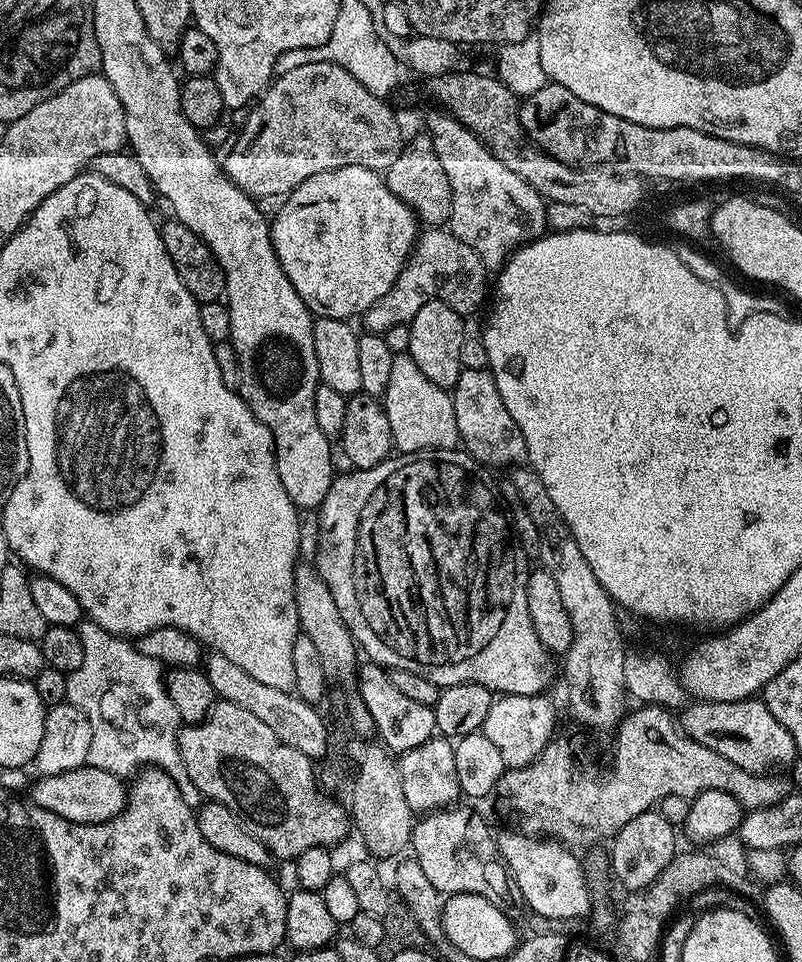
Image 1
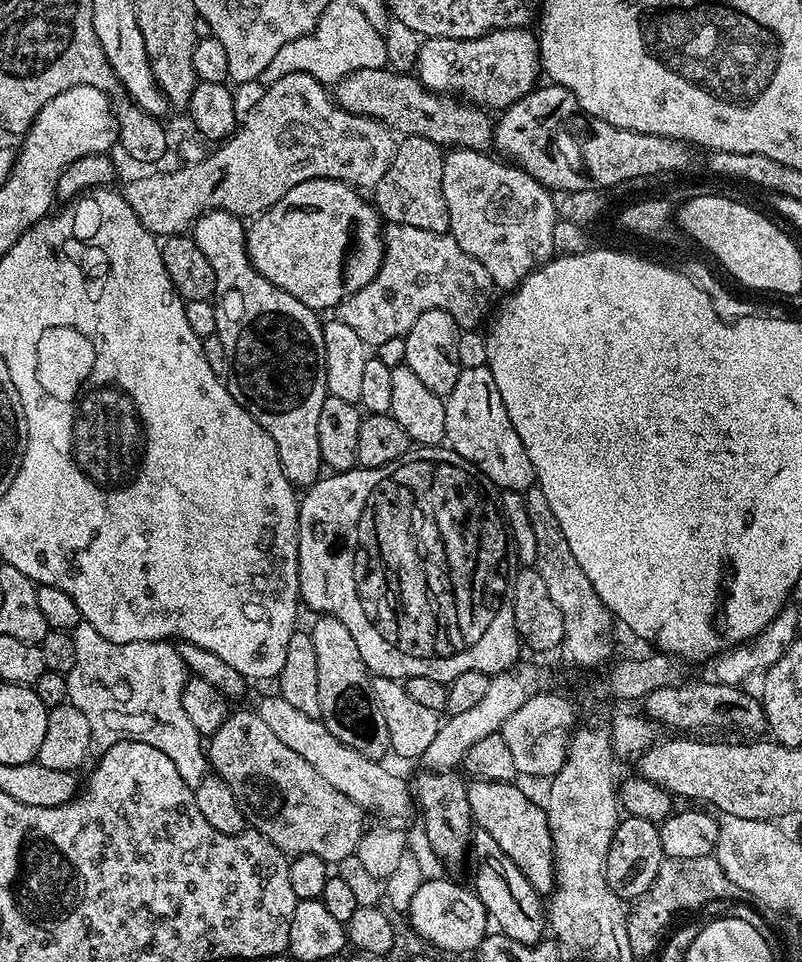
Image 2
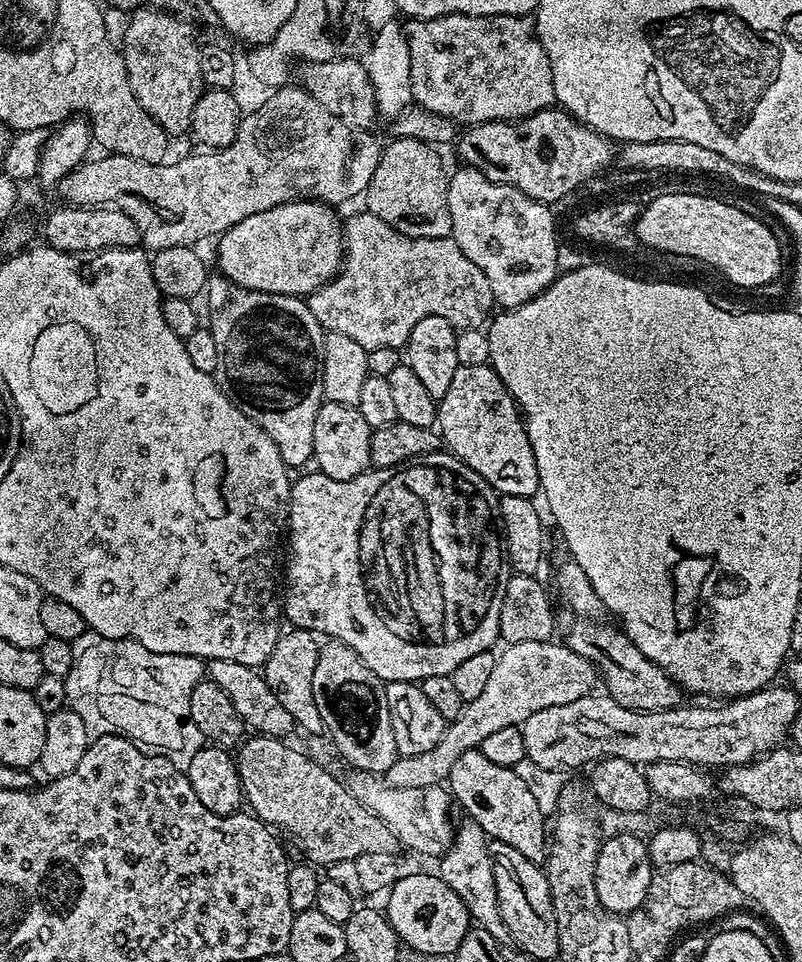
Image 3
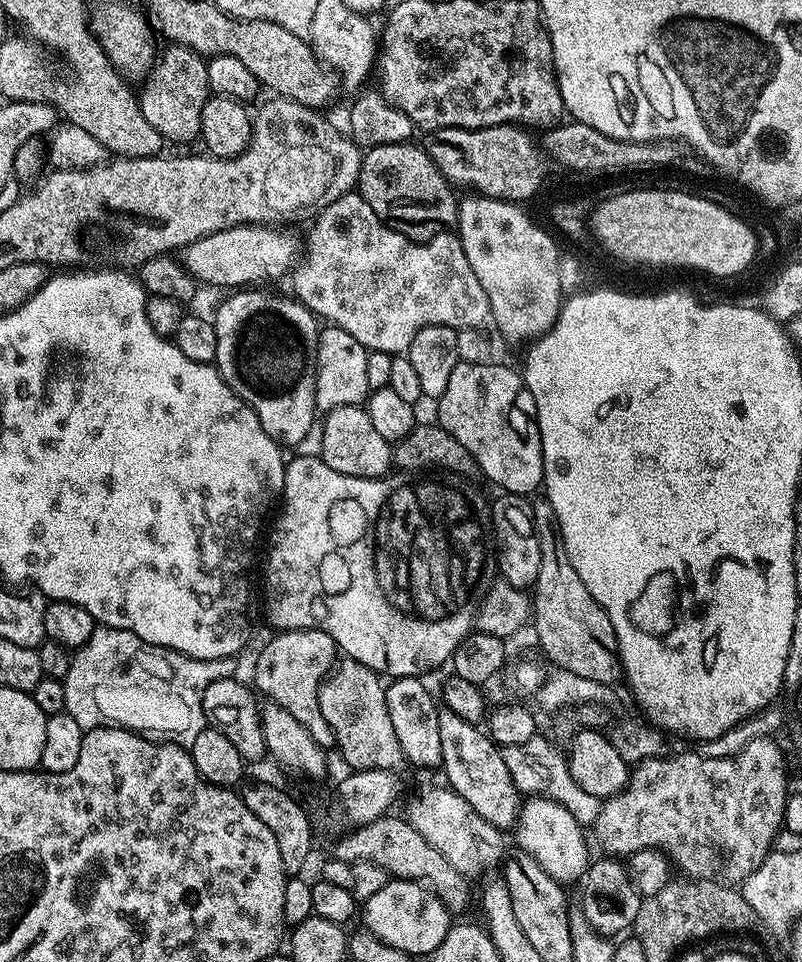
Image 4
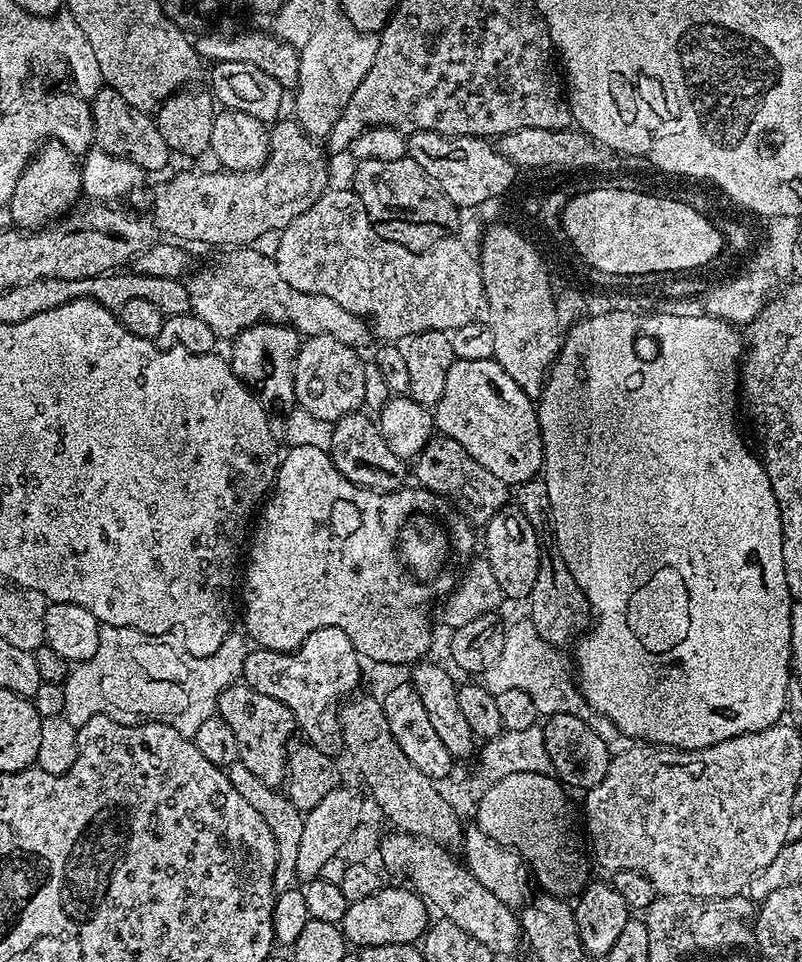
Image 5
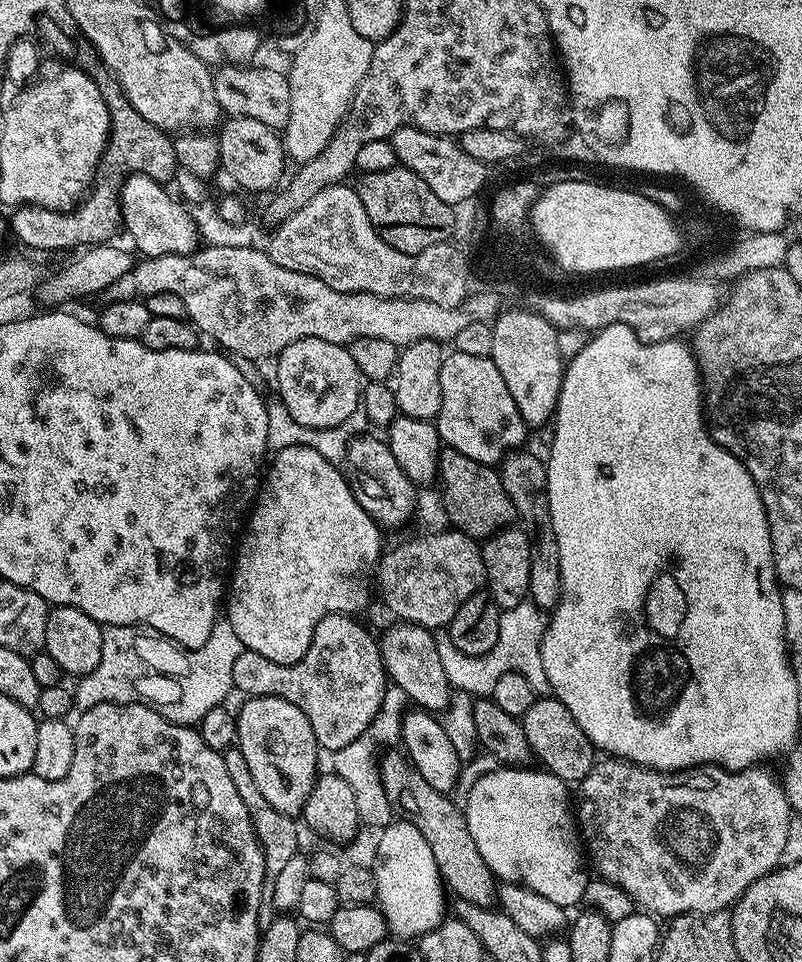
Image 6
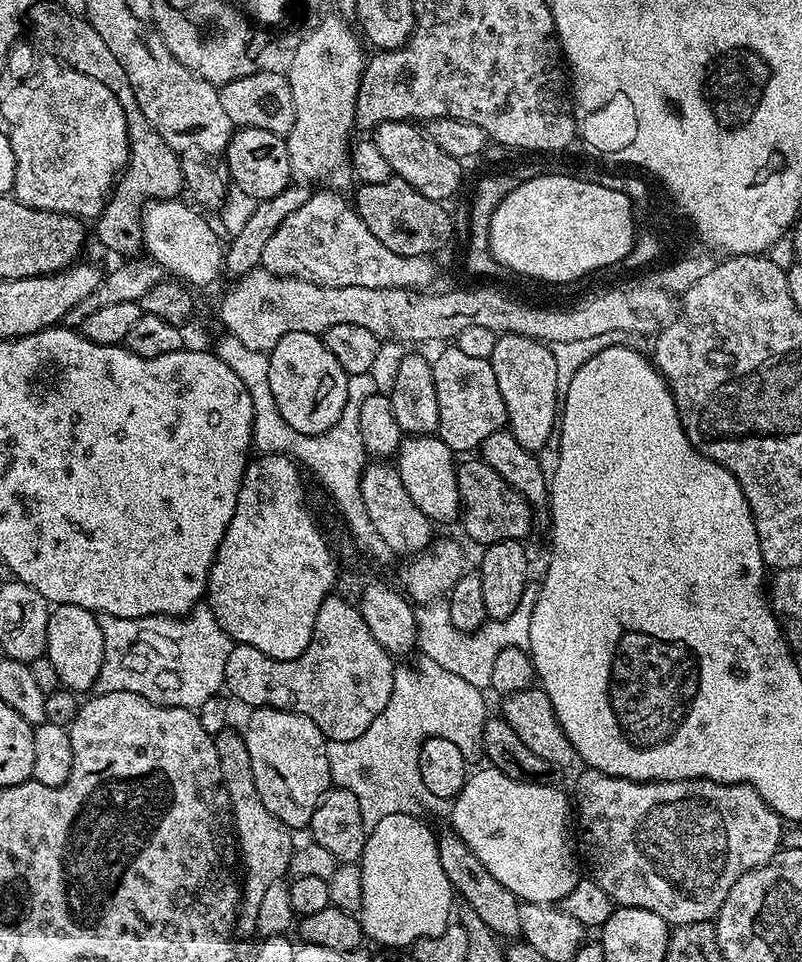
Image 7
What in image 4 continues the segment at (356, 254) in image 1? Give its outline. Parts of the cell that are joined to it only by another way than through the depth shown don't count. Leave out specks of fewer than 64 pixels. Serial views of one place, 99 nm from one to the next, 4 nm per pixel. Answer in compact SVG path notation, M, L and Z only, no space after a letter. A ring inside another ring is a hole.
M244 224L237 228L227 228L222 232L215 232L204 236L198 242L187 244L179 249L178 259L184 268L201 285L213 284L216 288L228 288L224 290L240 290L245 286L260 286L263 280L280 280L293 271L298 260L298 253L302 244L292 232L284 232L280 226L265 226L262 224Z

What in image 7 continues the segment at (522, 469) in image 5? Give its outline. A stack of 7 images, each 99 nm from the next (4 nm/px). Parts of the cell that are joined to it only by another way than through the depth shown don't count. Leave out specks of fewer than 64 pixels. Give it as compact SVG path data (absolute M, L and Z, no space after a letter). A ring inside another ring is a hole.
M444 346L432 360L434 390L438 390L438 435L453 454L472 454L490 434L501 431L508 423L506 402L498 390L491 360L469 358L455 346Z

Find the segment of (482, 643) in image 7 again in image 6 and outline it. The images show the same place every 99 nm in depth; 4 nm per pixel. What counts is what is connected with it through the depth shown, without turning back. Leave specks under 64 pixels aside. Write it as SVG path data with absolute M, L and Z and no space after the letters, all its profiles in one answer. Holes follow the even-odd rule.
M529 598L518 606L501 611L499 618L498 641L494 648L484 655L463 654L451 640L442 638L437 641L436 649L441 659L442 670L446 673L448 683L455 691L469 694L472 698L486 698L492 692L495 683L506 672L520 672L531 684L537 695L547 695L551 688L546 678L545 667L541 658L544 617L541 609Z

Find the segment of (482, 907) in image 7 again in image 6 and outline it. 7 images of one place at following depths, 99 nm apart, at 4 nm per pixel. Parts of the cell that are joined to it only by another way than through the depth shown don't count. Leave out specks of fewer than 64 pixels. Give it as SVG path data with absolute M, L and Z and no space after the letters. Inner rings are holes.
M396 750L385 751L388 753L381 755L378 760L378 775L388 799L388 807L399 819L407 820L415 826L422 838L430 842L430 851L434 854L441 881L449 893L454 892L455 897L474 902L483 908L489 907L497 899L498 880L483 861L470 836L465 813L455 806L451 795L434 790L434 786L426 783L426 778L418 774L407 755L392 751Z

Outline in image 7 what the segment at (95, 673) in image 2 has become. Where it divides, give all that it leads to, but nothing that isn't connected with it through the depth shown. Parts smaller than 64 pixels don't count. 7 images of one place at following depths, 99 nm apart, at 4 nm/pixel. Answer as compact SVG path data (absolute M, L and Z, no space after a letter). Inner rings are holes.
M197 606L187 618L174 616L143 616L142 618L114 618L100 616L100 629L104 643L102 670L96 679L95 691L133 692L142 694L150 702L167 708L199 709L206 698L217 695L224 684L226 658L234 642L218 626L212 609Z

